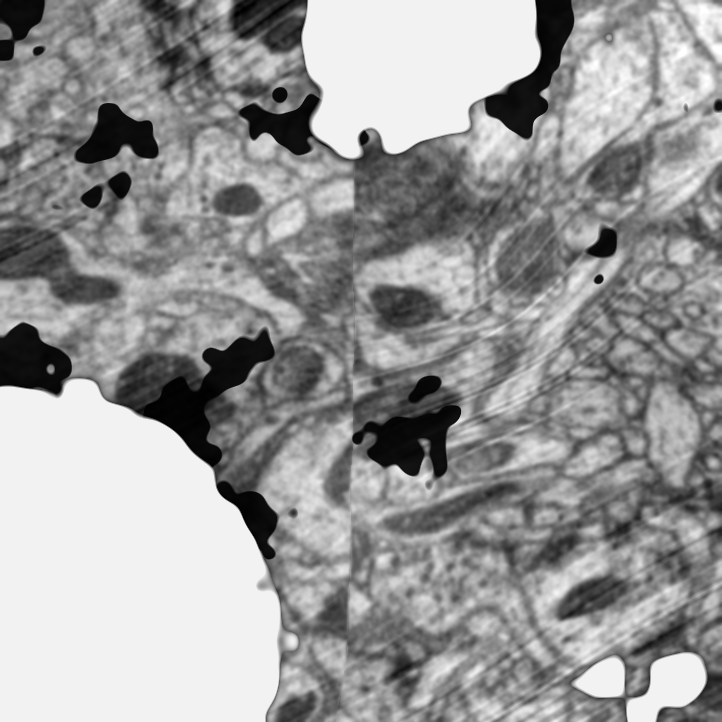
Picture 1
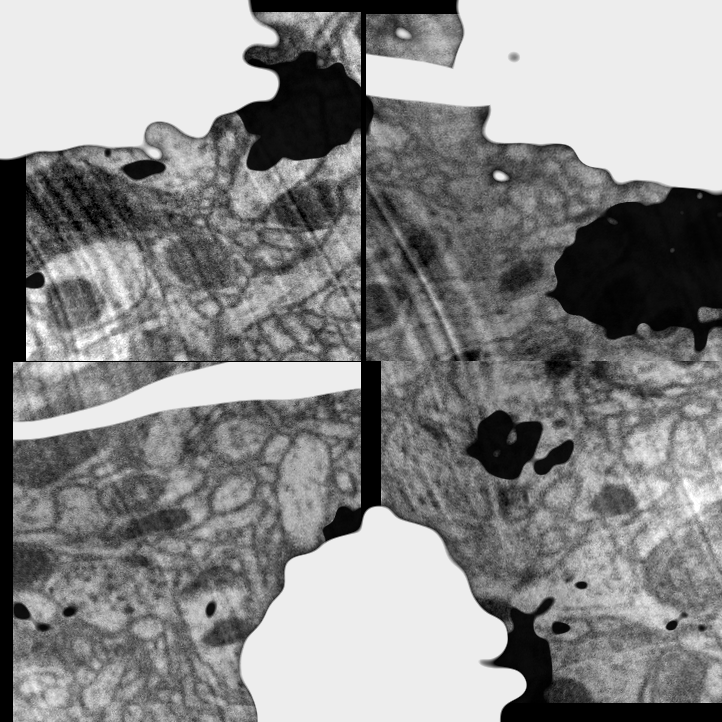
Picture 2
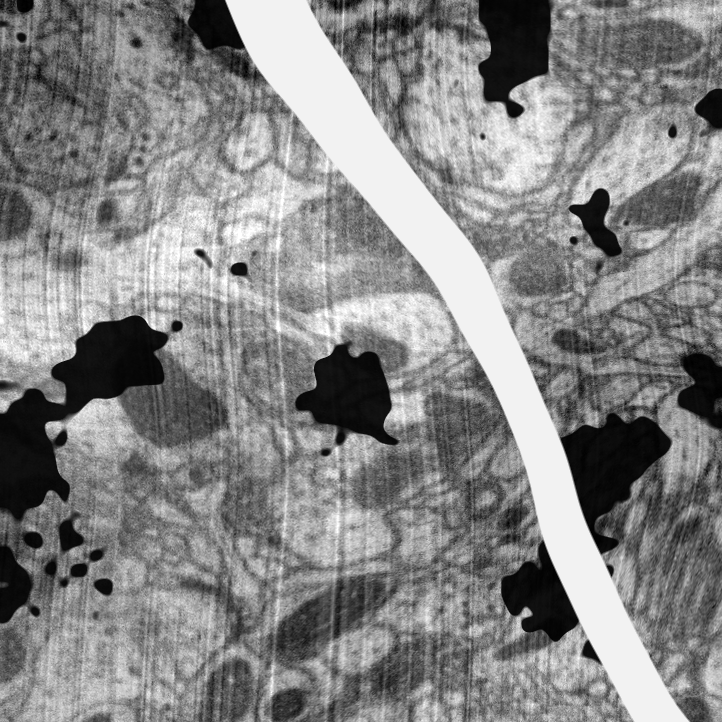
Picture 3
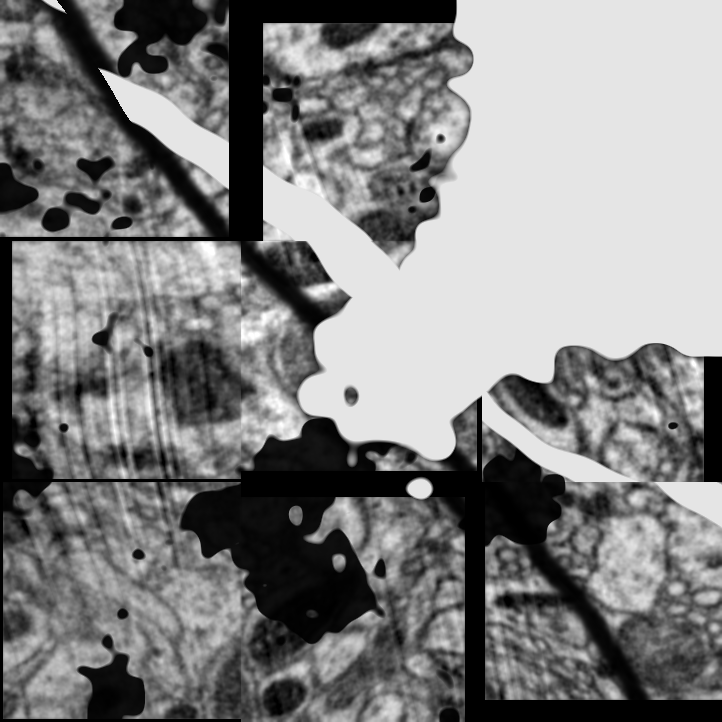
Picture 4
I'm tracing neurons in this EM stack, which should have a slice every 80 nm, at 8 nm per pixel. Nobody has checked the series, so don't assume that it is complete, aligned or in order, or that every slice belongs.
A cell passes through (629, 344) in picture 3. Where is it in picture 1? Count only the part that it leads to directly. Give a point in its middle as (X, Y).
(598, 316)

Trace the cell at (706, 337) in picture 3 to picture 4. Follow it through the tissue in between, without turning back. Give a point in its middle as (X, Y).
(638, 410)

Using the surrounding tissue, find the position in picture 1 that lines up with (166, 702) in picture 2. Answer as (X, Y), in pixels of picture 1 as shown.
(496, 698)

